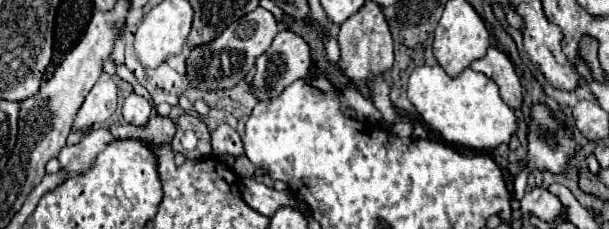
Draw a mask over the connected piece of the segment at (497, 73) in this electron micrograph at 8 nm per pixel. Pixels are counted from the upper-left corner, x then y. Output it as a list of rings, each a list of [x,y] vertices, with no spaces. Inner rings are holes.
[[[491,46],[487,50],[487,54],[481,60],[475,60],[469,68],[483,72],[491,80],[495,80],[499,90],[501,90],[501,98],[507,106],[511,106],[513,110],[517,110],[521,106],[523,88],[521,88],[519,76],[515,74],[515,68],[513,68],[513,64],[505,52]]]

